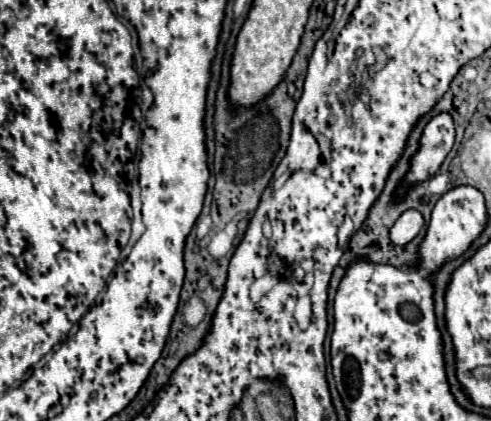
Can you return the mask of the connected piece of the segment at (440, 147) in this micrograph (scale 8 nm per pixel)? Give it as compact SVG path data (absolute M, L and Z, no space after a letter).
M441 113L429 121L421 137L421 147L417 155L411 159L411 171L407 173L401 187L413 187L429 179L431 173L439 169L455 141L455 129L451 123L453 121L451 117L447 117L447 113Z

